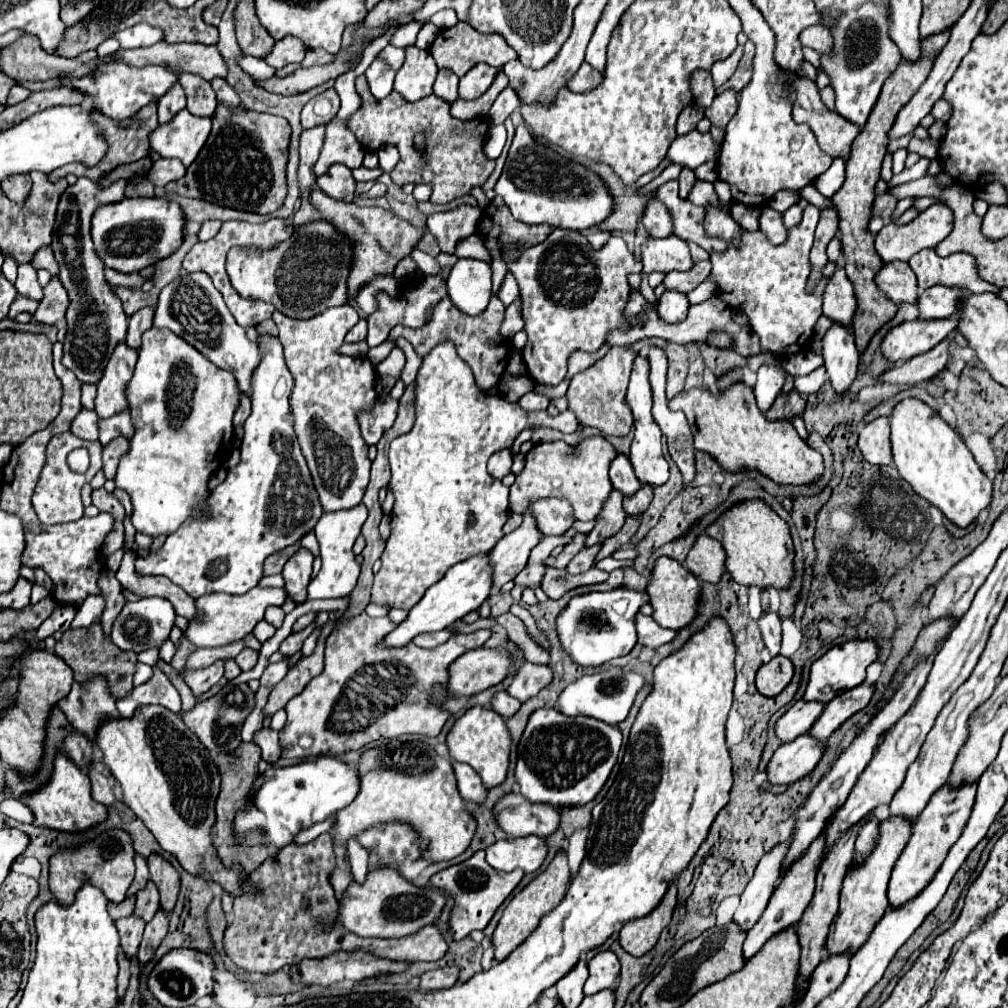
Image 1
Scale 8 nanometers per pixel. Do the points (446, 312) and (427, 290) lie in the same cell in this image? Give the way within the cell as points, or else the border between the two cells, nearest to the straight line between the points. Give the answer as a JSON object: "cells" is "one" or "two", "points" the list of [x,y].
{"cells":"two","points":[[389,339],[389,334],[396,325],[402,324],[405,327],[411,328],[423,327],[427,323],[427,312],[435,308],[442,299],[448,296]]}

